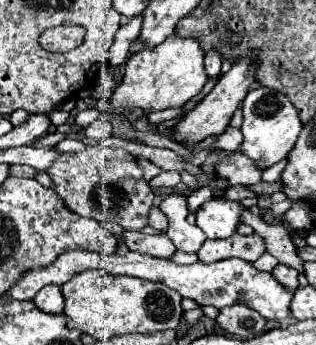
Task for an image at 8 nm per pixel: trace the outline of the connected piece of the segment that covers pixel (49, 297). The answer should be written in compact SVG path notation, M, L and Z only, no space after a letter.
M48 284L44 286L36 296L34 296L34 304L48 314L60 314L64 310L64 296L60 294L60 286L56 284Z

